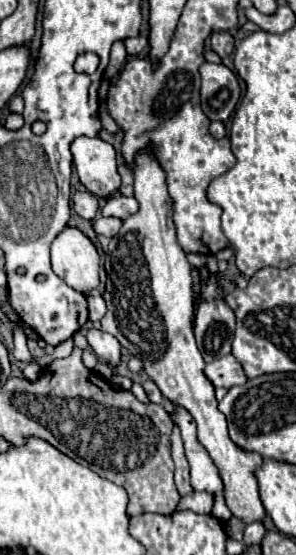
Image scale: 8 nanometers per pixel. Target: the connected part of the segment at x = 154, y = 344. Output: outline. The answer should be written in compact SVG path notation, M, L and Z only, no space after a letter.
M141 149L135 155L133 173L135 199L141 209L129 217L121 231L109 241L105 263L107 283L103 293L107 313L95 327L111 333L143 363L143 371L157 383L165 399L191 413L197 423L197 439L211 455L223 479L223 497L231 513L243 523L265 521L267 511L259 499L259 483L255 477L263 459L257 457L257 453L245 453L233 445L227 433L227 419L217 409L213 385L203 375L205 361L193 337L193 279L185 251L177 243L173 201L167 191L165 171L149 149Z

